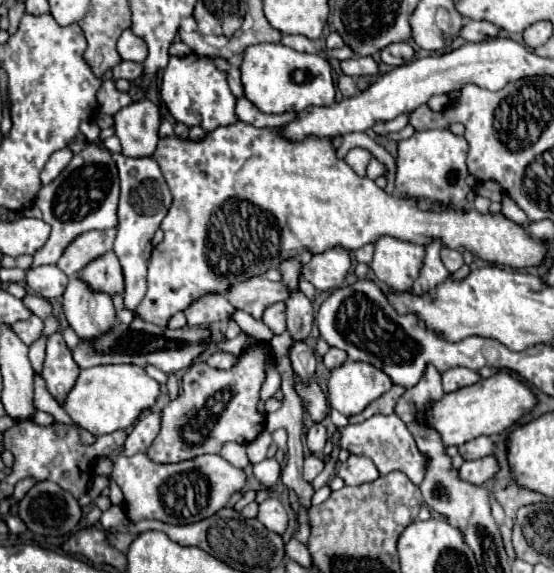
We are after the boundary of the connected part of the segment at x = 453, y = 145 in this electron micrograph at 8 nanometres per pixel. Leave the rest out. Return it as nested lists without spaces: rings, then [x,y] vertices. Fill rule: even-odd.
[[[428,129],[414,133],[410,139],[398,143],[398,157],[396,157],[398,171],[394,181],[396,191],[416,199],[430,199],[462,207],[470,191],[470,187],[466,185],[468,177],[466,153],[468,153],[466,139],[452,135],[450,129]]]

